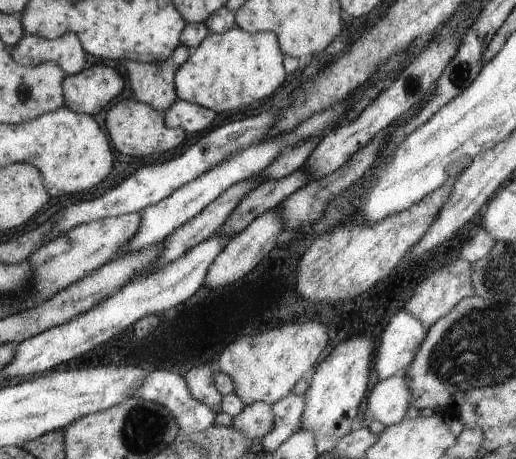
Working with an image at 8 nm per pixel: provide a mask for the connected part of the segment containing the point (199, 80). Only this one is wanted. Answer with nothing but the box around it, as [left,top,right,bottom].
[176,26,286,112]

